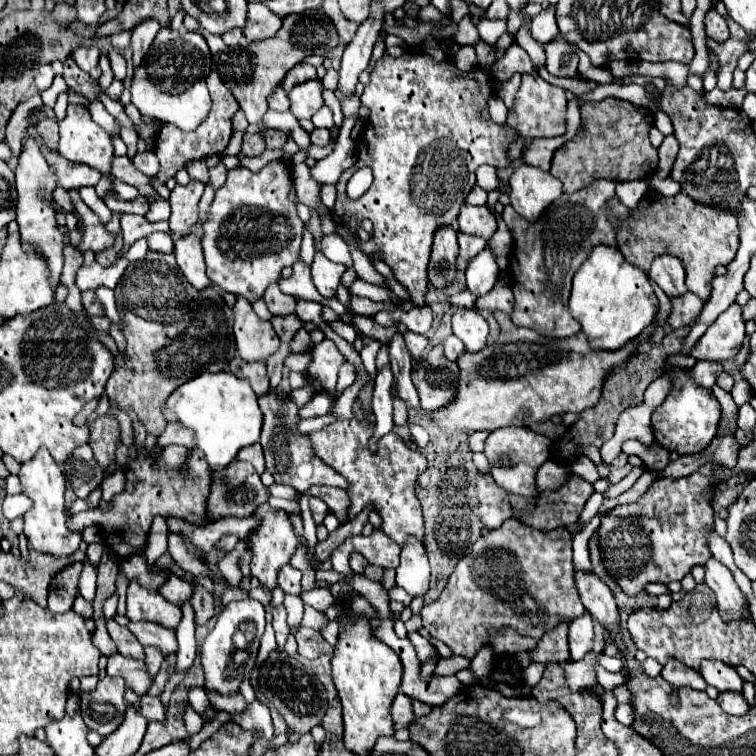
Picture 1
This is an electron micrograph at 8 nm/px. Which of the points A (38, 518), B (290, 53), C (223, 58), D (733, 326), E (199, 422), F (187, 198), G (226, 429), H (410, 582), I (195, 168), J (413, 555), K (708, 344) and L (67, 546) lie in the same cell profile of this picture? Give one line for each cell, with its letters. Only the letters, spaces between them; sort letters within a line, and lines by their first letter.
A L
B C
D K
E G
F
H J
I

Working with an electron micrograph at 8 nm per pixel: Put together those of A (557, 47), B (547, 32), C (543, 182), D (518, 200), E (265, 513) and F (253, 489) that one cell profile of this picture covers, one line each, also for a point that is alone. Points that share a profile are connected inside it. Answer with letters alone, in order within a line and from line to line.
A
B
C D
E
F

